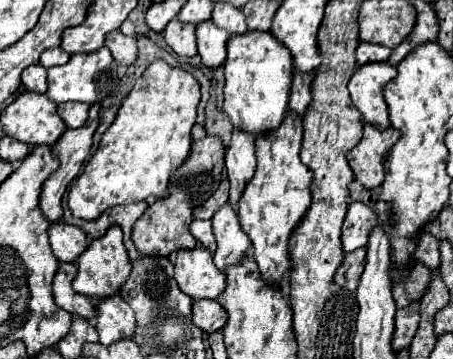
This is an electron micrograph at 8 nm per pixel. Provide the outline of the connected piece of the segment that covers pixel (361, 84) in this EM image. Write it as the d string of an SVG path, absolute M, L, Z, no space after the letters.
M365 64L355 70L355 76L349 82L353 106L363 114L367 124L381 130L391 126L383 90L395 76L397 68L391 68L389 64Z

